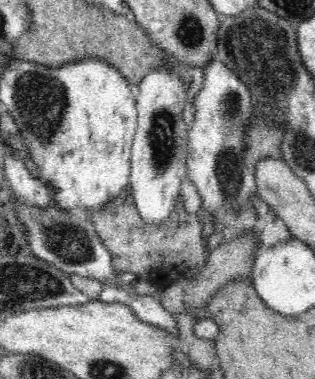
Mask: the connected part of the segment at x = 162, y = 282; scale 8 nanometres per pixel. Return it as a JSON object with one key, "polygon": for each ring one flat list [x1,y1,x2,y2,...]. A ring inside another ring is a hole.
{"polygon":[[121,191,102,207,83,210,80,214,94,224,98,237,111,255,111,271,115,275,128,272,136,280,151,280,159,288,165,288,183,280,194,282,207,266,209,244,203,234,204,223,200,215,185,211,182,193,174,200,168,217,158,223,149,223,141,217,133,191,129,194]]}

